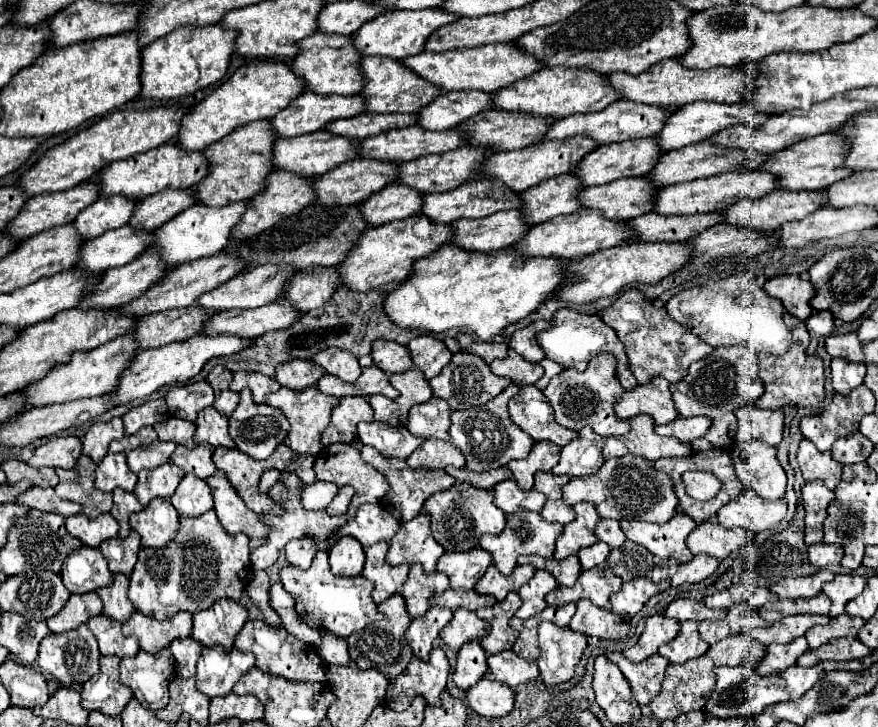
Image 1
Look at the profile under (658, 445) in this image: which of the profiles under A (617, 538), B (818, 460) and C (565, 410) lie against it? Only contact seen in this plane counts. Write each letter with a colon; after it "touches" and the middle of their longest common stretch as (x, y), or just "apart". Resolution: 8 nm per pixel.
A: apart
B: apart
C: touches (623, 435)

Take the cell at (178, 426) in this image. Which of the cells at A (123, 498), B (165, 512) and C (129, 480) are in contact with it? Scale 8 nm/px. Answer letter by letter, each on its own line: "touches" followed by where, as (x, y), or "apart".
A: apart
B: apart
C: apart

